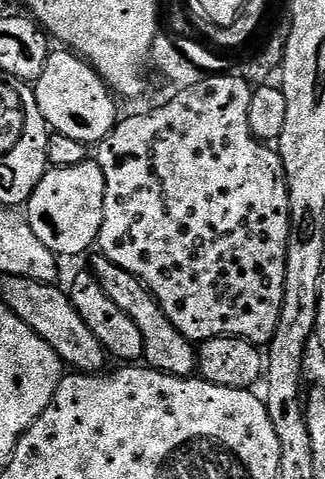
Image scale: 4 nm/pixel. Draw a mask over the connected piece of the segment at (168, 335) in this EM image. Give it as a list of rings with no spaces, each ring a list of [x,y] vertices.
[[[104,255],[95,256],[93,275],[101,282],[108,298],[112,298],[112,302],[116,302],[116,306],[120,306],[120,310],[124,310],[124,314],[128,314],[128,318],[132,318],[132,322],[136,322],[136,326],[140,326],[140,332],[144,334],[145,363],[157,372],[169,376],[193,377],[198,367],[198,354],[192,341],[184,338],[184,334],[180,334],[180,330],[172,326],[172,322],[158,305],[157,298],[147,290],[140,278],[128,274],[128,270],[116,266]]]

